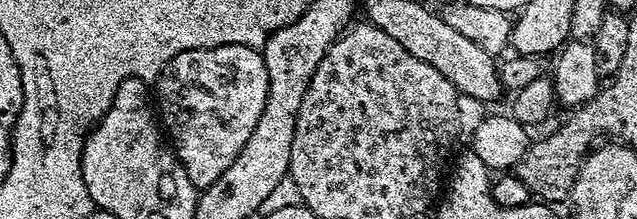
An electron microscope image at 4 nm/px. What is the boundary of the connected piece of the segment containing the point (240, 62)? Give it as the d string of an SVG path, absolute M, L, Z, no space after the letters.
M223 44L215 48L188 50L179 52L164 66L160 76L155 79L155 110L171 149L193 186L204 188L215 184L215 180L219 180L219 176L231 168L235 156L243 152L243 144L251 140L251 132L255 132L259 116L263 116L268 87L265 56L256 46Z

